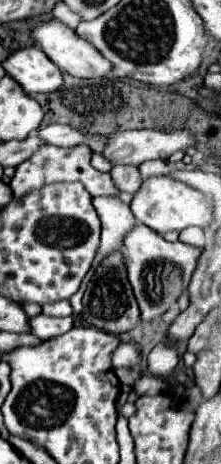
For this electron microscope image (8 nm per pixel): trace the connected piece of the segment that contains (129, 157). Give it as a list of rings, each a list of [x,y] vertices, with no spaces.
[[[127,130],[109,136],[105,158],[113,164],[143,164],[145,160],[167,160],[177,150],[187,150],[195,140],[187,130]]]

